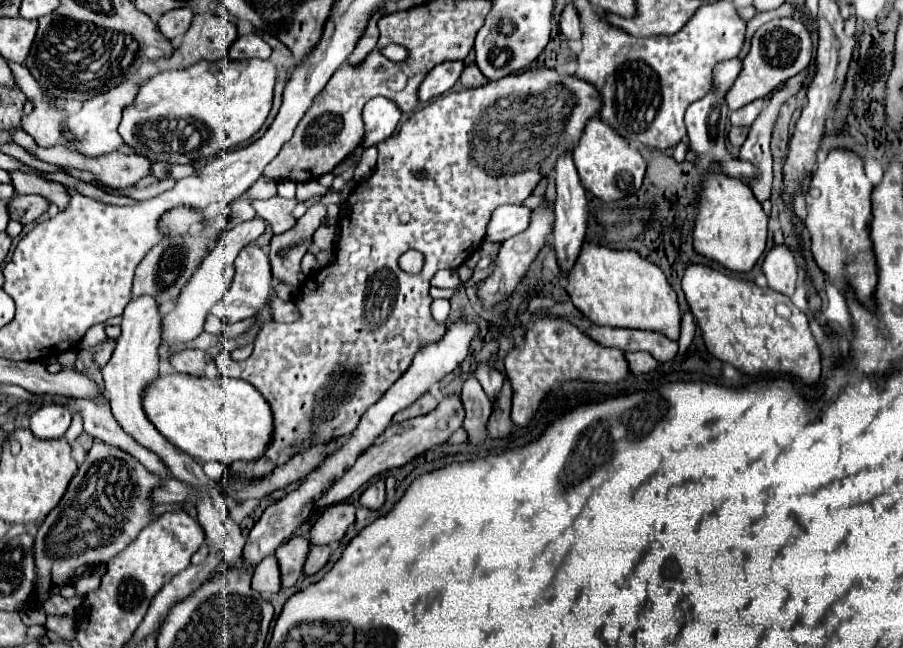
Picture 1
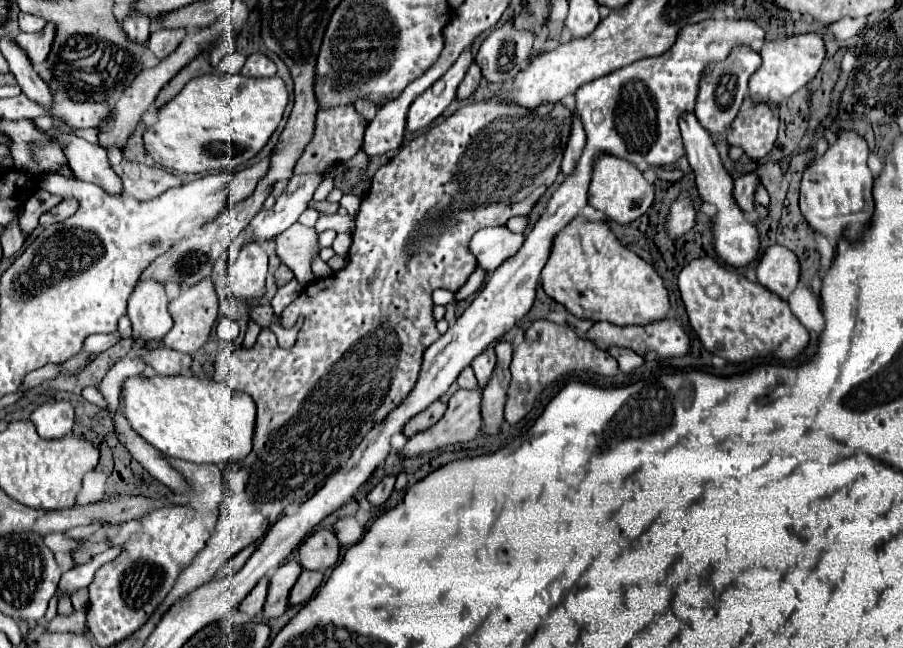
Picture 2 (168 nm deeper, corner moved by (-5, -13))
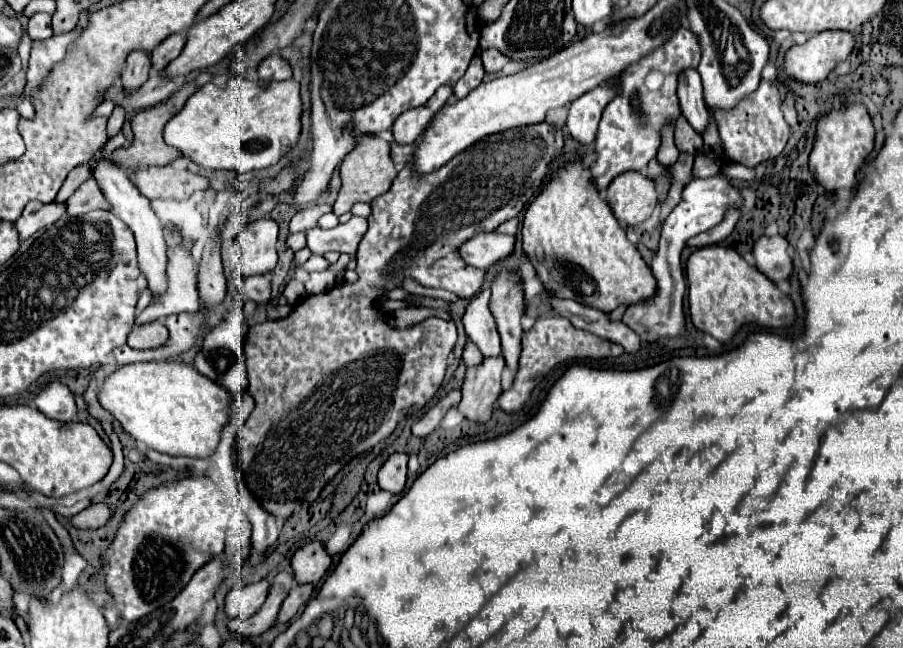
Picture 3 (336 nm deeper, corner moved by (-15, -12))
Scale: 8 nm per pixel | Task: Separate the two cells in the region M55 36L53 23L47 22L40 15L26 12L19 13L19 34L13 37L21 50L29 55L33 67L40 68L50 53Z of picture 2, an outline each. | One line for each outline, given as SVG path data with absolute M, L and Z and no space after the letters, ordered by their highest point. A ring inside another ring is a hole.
M26 12L19 13L19 31L24 33L34 33L42 30L46 26L46 19L40 15L35 15Z
M47 22L42 30L34 33L19 31L19 34L13 37L13 41L17 43L18 47L21 47L21 50L29 55L29 60L33 67L40 68L50 53L54 36L54 24Z

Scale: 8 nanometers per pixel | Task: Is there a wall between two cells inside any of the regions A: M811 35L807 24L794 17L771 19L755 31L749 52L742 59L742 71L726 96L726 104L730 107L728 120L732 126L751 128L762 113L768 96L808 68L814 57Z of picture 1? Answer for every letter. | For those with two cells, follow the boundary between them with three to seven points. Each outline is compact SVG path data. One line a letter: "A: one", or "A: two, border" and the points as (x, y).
A: two, border (765, 99), (756, 98), (730, 112)

